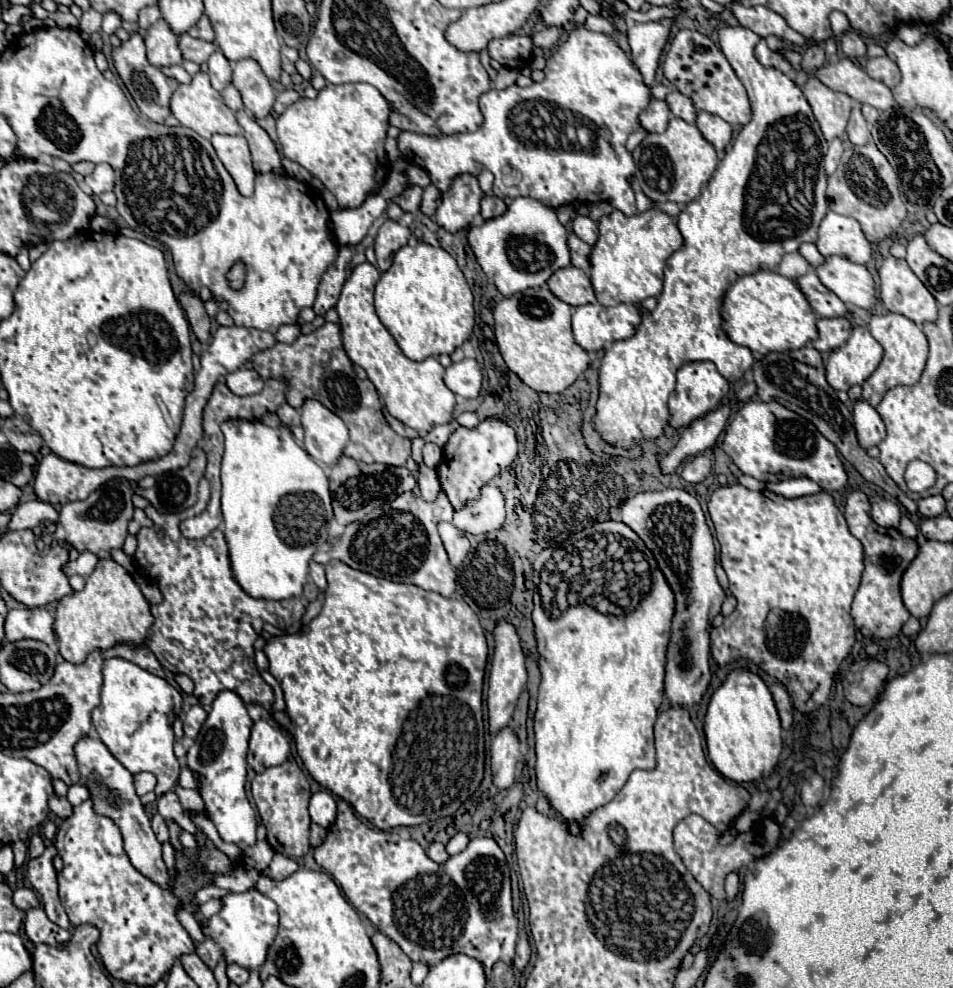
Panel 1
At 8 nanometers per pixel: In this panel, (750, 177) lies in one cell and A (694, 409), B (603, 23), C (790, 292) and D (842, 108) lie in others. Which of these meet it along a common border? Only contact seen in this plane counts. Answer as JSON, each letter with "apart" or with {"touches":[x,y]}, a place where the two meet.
{"A":{"touches":[675,380]},"B":"apart","C":{"touches":[720,312]},"D":{"touches":[807,101]}}

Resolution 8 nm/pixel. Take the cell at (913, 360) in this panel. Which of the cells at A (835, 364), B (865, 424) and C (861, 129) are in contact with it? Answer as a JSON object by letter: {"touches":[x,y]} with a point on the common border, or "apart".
{"A":{"touches":[882,356]},"B":{"touches":[868,402]},"C":"apart"}

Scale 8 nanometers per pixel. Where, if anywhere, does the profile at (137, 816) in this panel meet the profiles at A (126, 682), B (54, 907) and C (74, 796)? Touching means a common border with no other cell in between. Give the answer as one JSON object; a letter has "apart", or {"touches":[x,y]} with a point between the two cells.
{"A":{"touches":[115,757]},"B":"apart","C":{"touches":[86,787]}}

